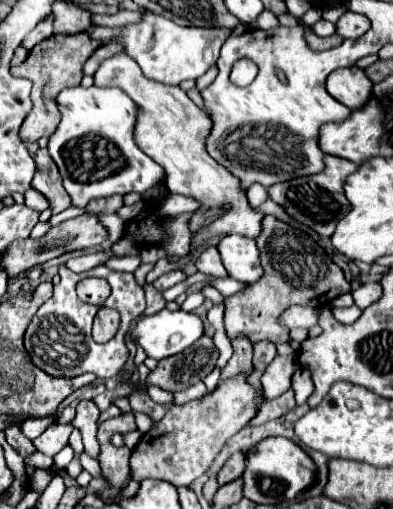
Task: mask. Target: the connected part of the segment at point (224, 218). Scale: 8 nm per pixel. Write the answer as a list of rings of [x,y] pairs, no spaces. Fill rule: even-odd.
[[[125,52],[115,54],[113,58],[107,58],[99,70],[95,72],[95,84],[97,86],[117,86],[125,90],[141,108],[141,114],[137,118],[135,126],[135,142],[139,148],[149,154],[157,164],[163,166],[165,170],[165,186],[169,192],[191,196],[197,202],[201,202],[201,212],[213,212],[217,210],[219,214],[215,220],[209,224],[201,226],[195,232],[191,252],[181,258],[179,262],[169,262],[169,260],[159,260],[155,268],[147,274],[147,284],[151,284],[155,278],[169,270],[182,270],[187,262],[195,258],[195,252],[203,248],[211,238],[221,238],[223,234],[241,234],[245,238],[257,238],[261,234],[261,220],[263,212],[253,208],[247,200],[247,192],[241,188],[241,182],[231,174],[225,166],[219,166],[211,154],[207,154],[207,134],[211,134],[211,116],[207,110],[199,108],[193,104],[193,100],[187,96],[185,90],[179,86],[167,86],[159,84],[155,80],[149,80],[139,66],[129,58]]]

